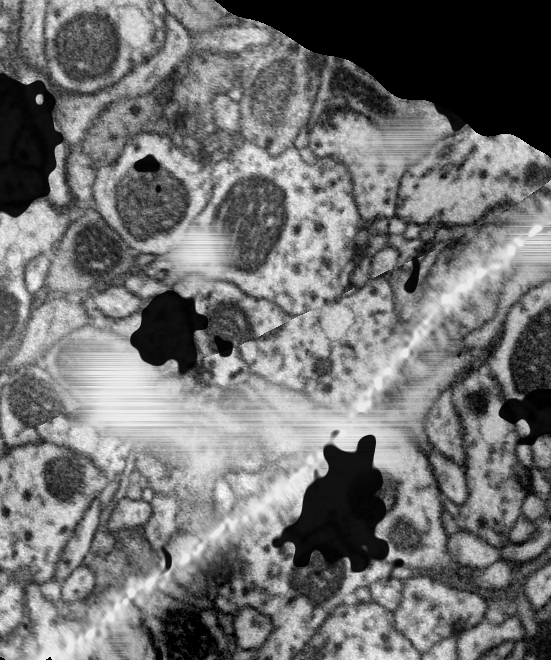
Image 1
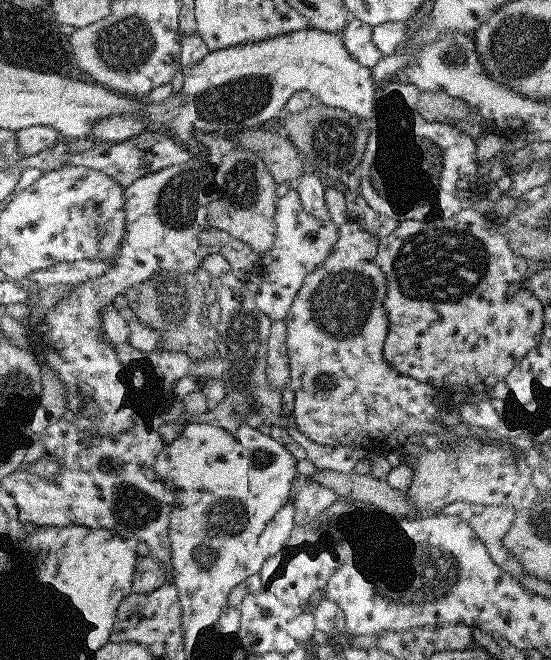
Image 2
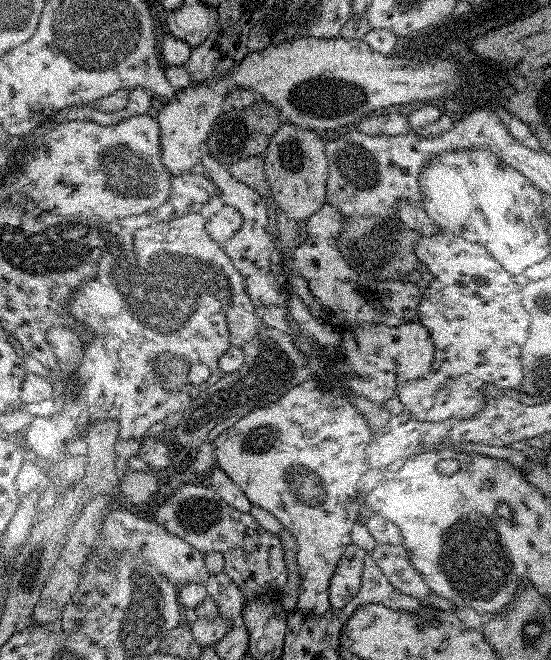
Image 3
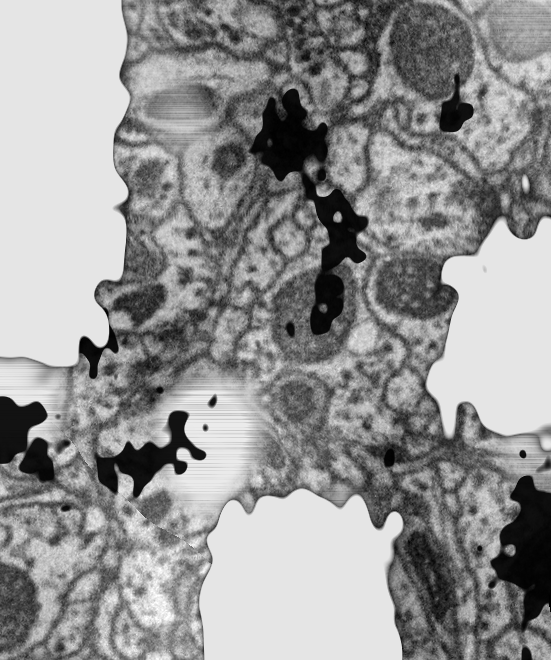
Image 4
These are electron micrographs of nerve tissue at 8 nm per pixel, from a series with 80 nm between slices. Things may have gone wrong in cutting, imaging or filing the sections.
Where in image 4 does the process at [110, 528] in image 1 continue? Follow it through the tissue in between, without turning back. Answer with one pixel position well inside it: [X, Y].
[106, 369]

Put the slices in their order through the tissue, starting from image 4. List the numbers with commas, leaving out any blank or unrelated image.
4, 3, 2, 1

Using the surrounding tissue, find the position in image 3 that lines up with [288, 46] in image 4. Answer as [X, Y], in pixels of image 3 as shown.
[245, 45]

